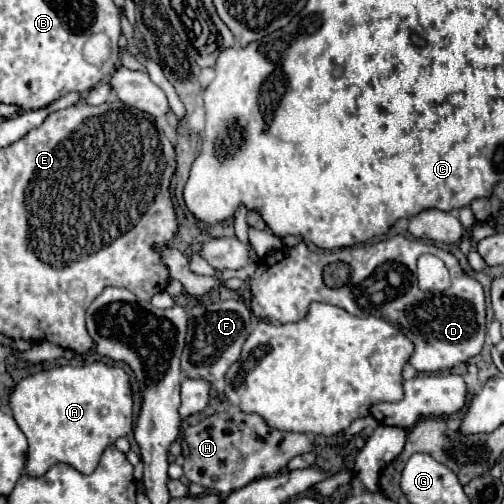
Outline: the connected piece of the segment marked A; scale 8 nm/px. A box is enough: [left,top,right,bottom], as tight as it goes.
[10,362,134,476]

